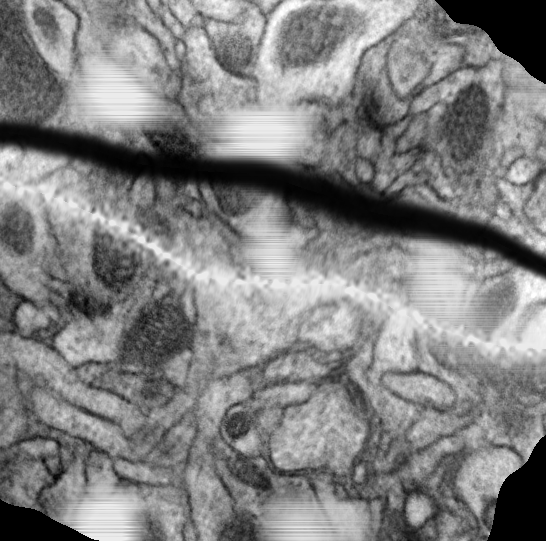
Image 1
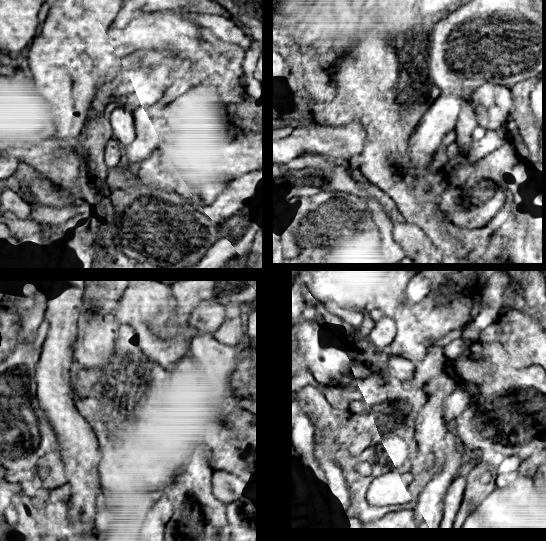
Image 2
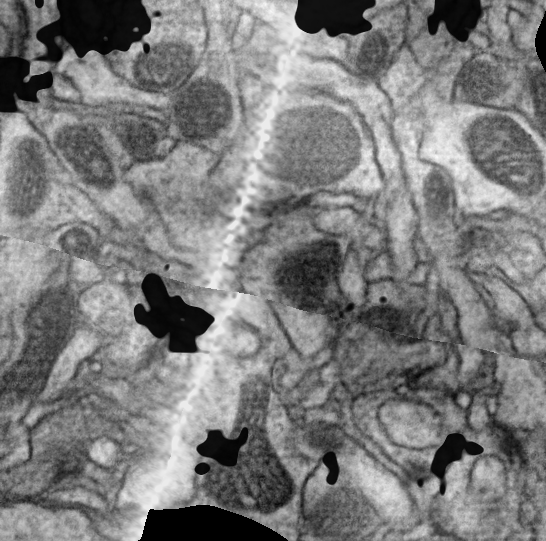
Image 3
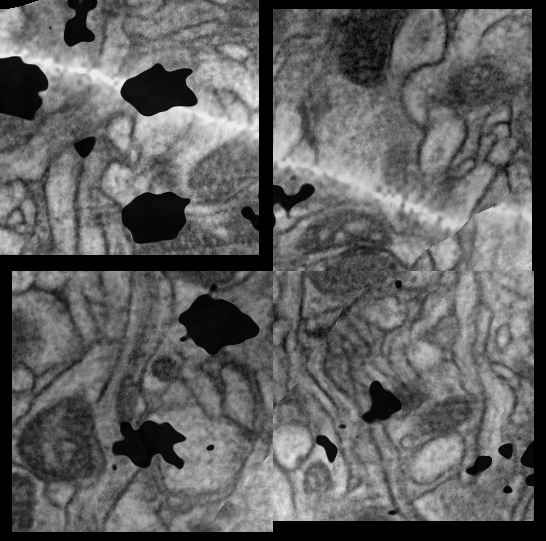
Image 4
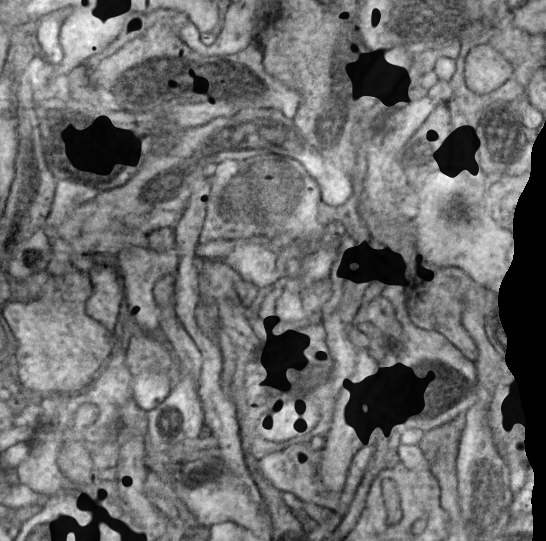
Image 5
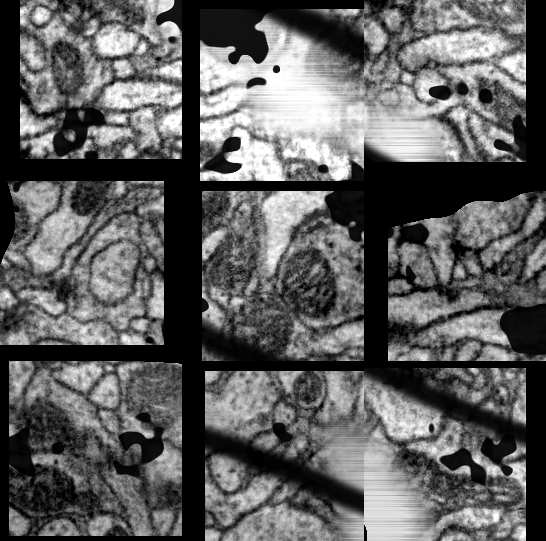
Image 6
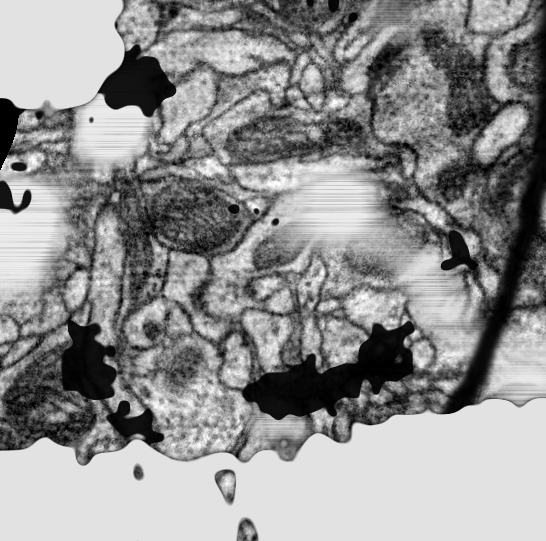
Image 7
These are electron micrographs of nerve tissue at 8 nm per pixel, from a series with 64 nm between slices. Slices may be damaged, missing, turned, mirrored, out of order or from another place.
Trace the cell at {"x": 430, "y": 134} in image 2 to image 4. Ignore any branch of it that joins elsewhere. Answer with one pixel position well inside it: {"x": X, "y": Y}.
{"x": 445, "y": 132}

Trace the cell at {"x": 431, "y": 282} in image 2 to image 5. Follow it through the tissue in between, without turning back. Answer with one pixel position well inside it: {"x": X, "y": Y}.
{"x": 317, "y": 267}

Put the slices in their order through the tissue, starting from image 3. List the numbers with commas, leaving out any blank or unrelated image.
3, 6, 1, 4, 5, 7, 2

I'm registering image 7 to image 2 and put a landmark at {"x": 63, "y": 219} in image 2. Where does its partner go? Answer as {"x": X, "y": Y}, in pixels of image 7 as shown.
{"x": 95, "y": 211}

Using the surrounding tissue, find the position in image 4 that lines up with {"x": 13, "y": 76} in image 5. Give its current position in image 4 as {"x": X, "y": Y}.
{"x": 92, "y": 183}

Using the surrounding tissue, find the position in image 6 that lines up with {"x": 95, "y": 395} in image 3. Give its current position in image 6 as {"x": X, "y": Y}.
{"x": 483, "y": 384}

